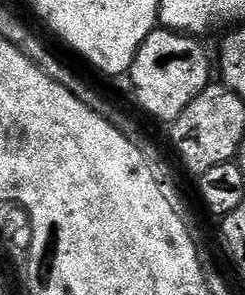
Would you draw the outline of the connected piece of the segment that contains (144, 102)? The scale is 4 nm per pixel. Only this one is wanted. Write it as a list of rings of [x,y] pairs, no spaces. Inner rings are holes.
[[[163,28],[152,30],[150,36],[142,40],[132,61],[130,79],[141,108],[150,117],[165,124],[175,122],[213,81],[214,62],[208,59],[208,50],[200,42],[203,41],[199,37]]]

